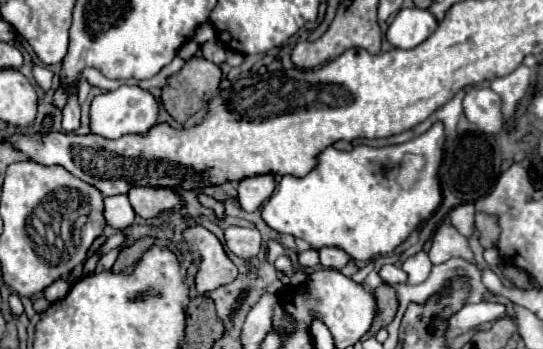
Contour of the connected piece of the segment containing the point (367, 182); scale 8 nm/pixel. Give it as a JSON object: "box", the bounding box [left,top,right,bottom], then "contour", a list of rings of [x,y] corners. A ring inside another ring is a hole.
{"box":[262,123,444,261],"contour":[[[434,123],[426,133],[402,145],[388,145],[382,149],[358,145],[350,151],[326,147],[318,155],[316,167],[306,177],[286,175],[278,183],[278,191],[262,207],[262,219],[278,233],[300,237],[314,249],[326,245],[340,247],[356,261],[368,261],[374,255],[390,253],[440,205],[442,197],[436,173],[442,159],[442,141],[444,125]],[[406,151],[426,157],[424,175],[412,191],[402,191],[394,181],[402,153]]]}

